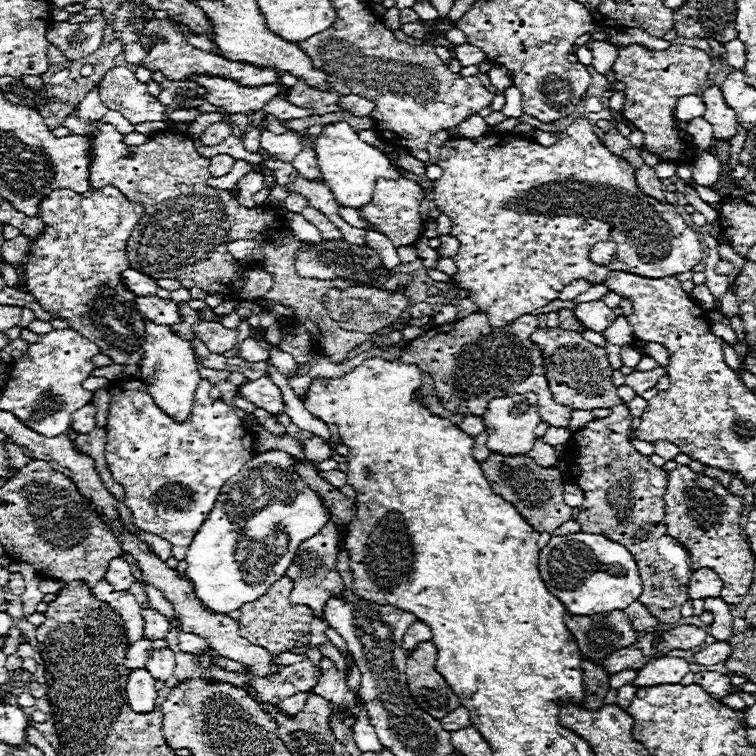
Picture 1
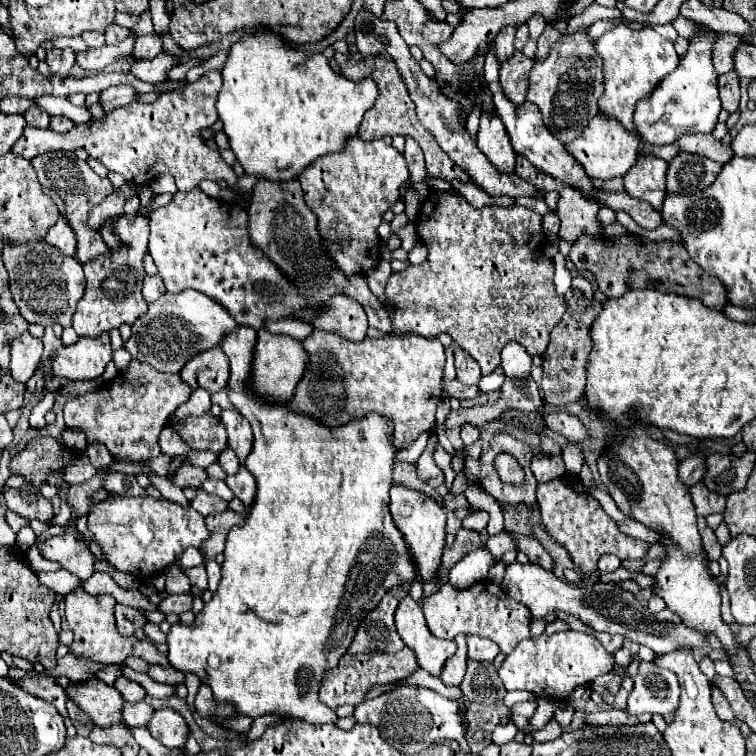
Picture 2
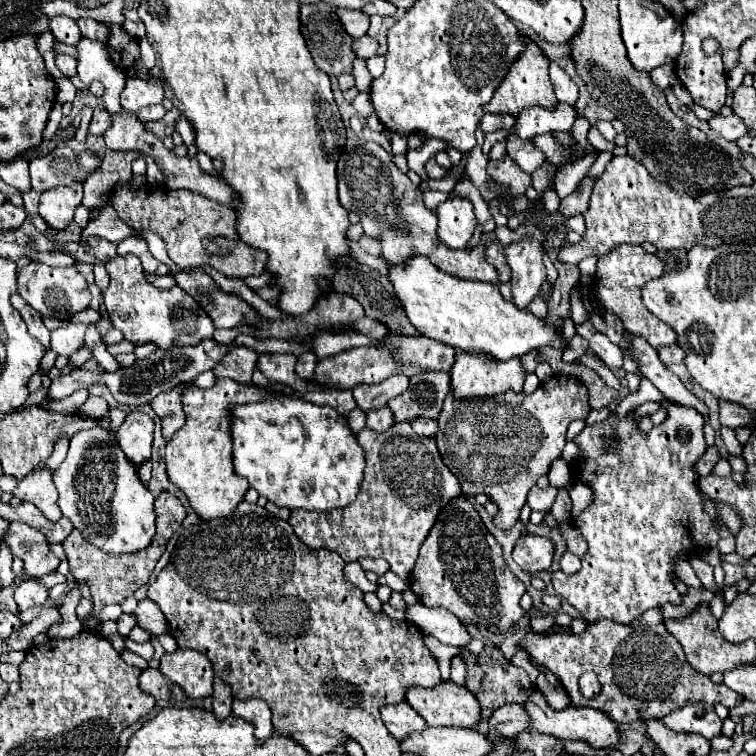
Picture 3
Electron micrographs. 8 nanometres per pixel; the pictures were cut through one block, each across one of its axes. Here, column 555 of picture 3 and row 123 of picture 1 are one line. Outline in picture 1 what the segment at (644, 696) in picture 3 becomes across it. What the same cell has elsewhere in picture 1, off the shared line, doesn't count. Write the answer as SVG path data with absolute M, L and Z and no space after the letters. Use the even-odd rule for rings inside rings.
M682 44L660 52L646 50L644 46L628 46L618 50L612 70L616 74L616 82L624 84L626 100L622 116L644 134L644 144L664 160L690 162L694 156L694 150L680 138L672 112L680 96L700 92L700 88L706 84L706 76L710 74L710 66L712 62L706 52Z

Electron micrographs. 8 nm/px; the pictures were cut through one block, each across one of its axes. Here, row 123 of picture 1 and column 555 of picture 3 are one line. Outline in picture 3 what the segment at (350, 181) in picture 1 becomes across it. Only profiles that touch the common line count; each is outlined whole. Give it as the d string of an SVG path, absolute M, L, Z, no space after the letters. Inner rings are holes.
M412 256L402 264L388 264L388 272L388 280L394 284L394 292L404 304L408 320L420 334L432 340L466 352L484 352L498 360L524 356L544 346L566 348L566 342L554 336L554 328L546 326L544 320L528 310L520 310L512 302L506 302L494 284L460 280L444 274L428 256Z

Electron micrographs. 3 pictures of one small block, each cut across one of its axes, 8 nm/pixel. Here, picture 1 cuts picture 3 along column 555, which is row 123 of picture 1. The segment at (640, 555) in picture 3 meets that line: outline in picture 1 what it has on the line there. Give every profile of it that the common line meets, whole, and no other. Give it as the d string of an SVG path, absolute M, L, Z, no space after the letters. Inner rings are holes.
M584 118L574 120L550 148L510 132L486 134L476 144L450 138L440 148L438 166L444 174L434 182L434 202L442 214L450 216L450 234L460 242L460 250L454 256L458 274L452 278L458 288L470 294L468 298L488 316L492 326L506 326L522 314L556 300L560 290L578 278L602 284L610 270L644 278L666 278L688 272L702 260L700 240L676 212L676 206L646 196L636 184L634 168L602 146L592 124ZM600 240L618 244L612 266L590 262L590 248Z

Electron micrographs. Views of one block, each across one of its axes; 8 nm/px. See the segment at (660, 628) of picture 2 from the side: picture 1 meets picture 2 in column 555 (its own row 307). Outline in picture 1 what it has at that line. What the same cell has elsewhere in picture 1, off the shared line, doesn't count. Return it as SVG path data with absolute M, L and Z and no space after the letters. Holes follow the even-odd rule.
M602 300L578 304L574 308L574 316L582 322L584 328L594 330L594 332L604 332L616 320L614 310L608 308Z

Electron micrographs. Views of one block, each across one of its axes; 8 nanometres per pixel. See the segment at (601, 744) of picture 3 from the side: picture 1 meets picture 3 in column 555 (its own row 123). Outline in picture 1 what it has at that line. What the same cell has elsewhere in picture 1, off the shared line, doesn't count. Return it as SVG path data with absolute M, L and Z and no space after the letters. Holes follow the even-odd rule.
M708 86L702 94L702 100L706 104L706 112L702 118L714 126L714 136L718 140L732 138L738 130L738 122L734 110L724 102L720 86Z

